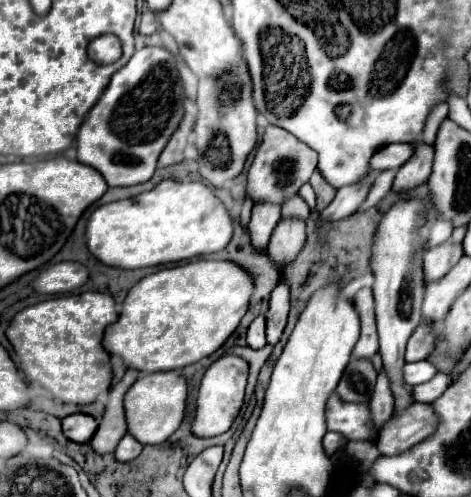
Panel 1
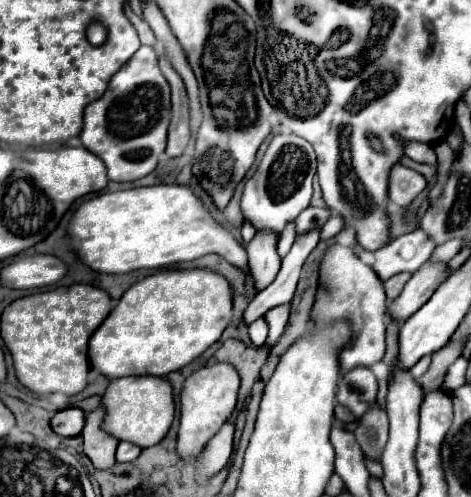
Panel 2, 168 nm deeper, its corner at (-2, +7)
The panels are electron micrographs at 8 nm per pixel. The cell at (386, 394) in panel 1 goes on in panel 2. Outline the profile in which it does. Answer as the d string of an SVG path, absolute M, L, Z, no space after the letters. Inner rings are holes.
M374 404L366 416L362 416L360 426L356 428L356 440L364 452L366 458L370 460L378 460L382 458L382 450L386 446L388 440L388 416L384 410L378 408L378 404Z

